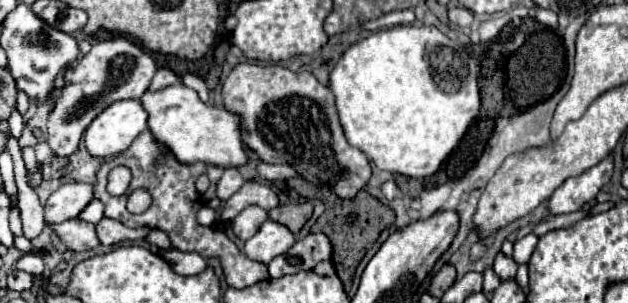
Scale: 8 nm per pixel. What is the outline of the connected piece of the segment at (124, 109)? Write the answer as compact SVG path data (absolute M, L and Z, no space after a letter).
M118 100L110 104L84 134L86 148L92 156L112 158L124 152L134 138L148 128L146 110L138 100Z

